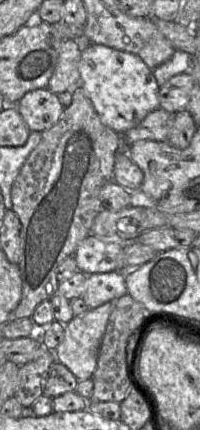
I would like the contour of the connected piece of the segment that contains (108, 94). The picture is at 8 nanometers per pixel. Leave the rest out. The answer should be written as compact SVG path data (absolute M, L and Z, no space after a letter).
M85 42L79 61L79 73L79 83L100 121L120 135L137 126L148 113L159 108L159 85L153 70L137 55Z

